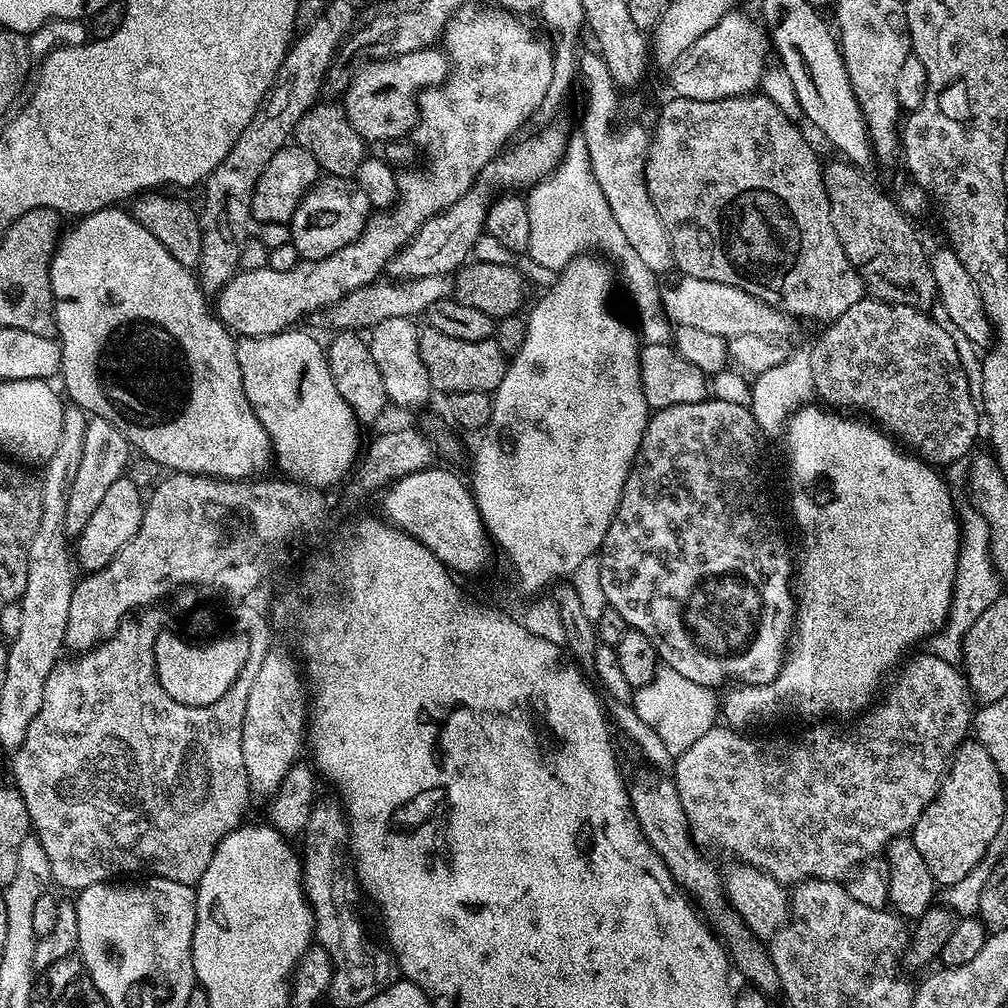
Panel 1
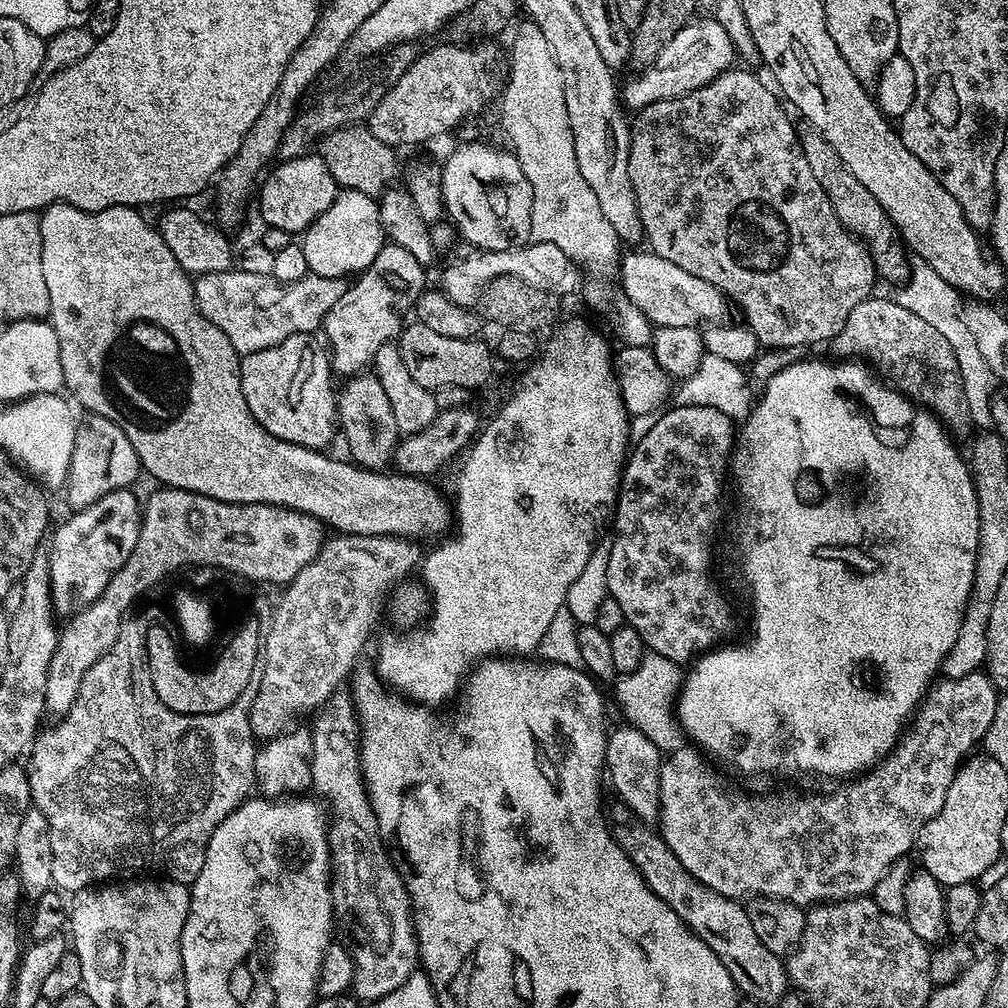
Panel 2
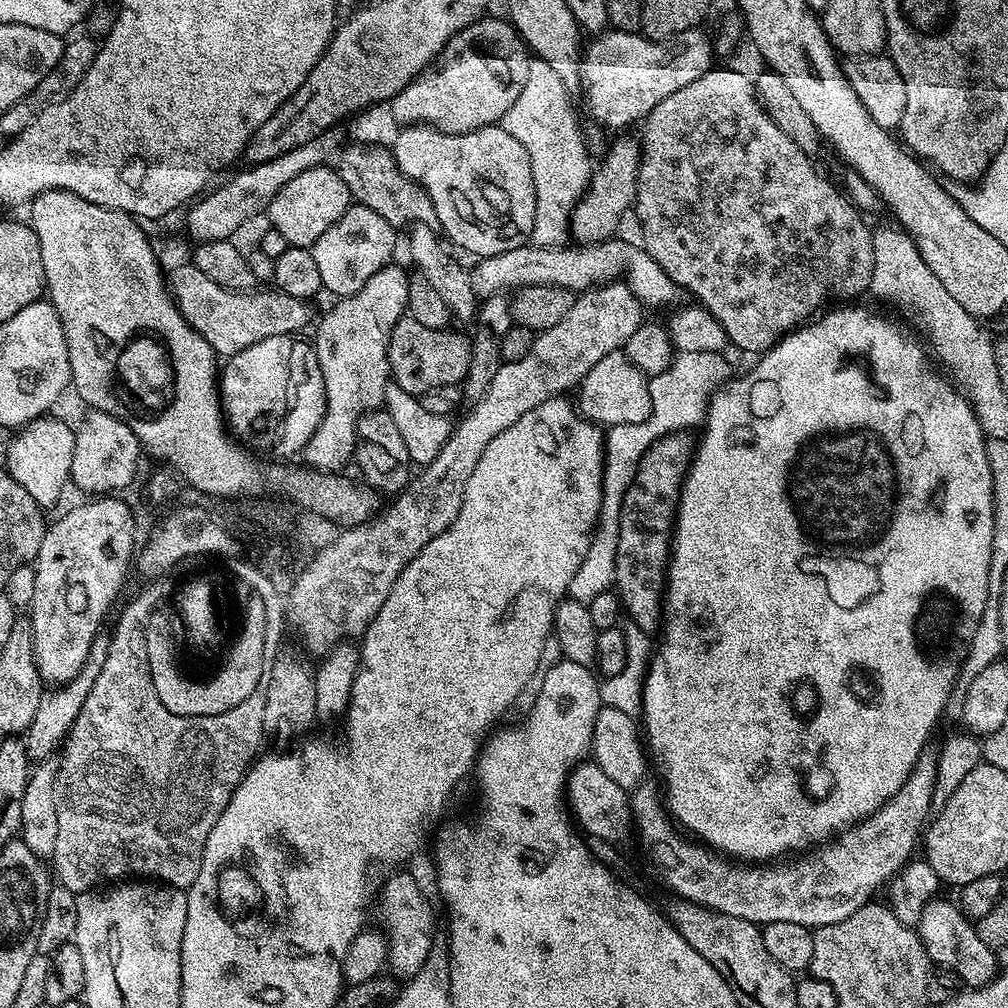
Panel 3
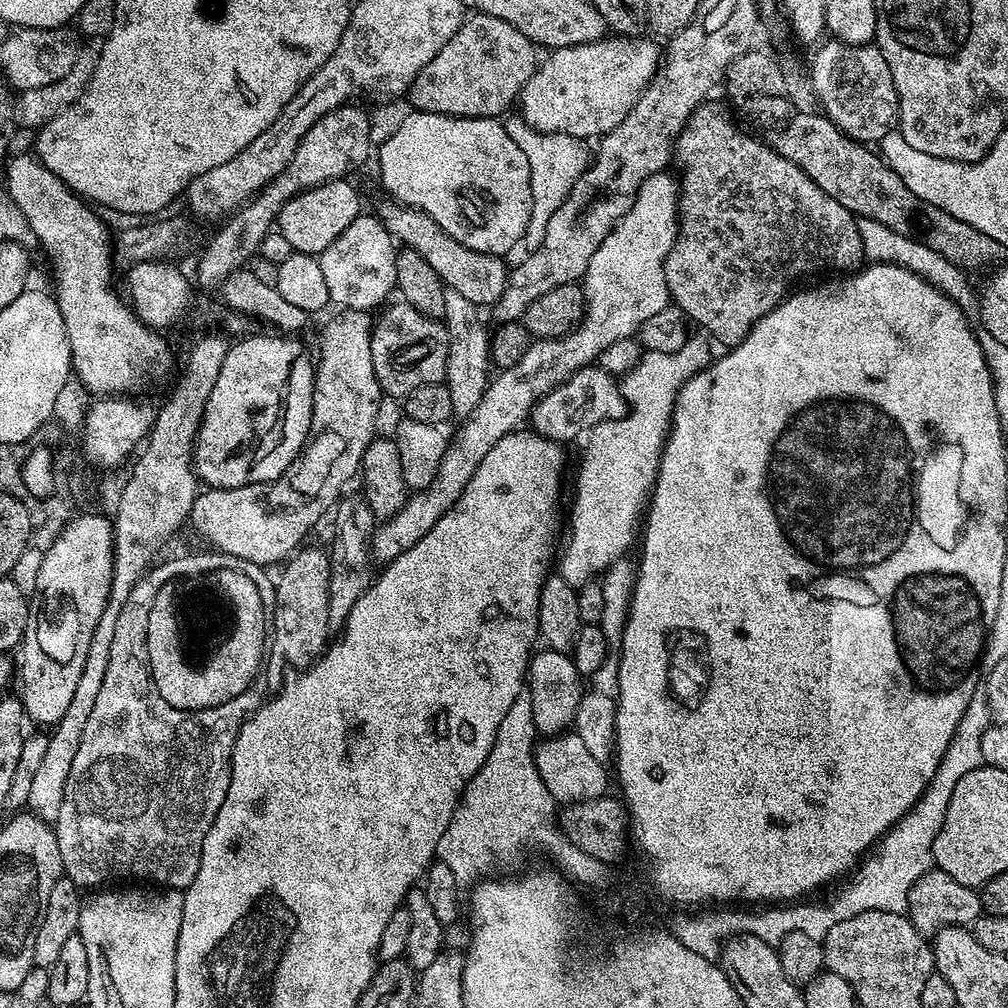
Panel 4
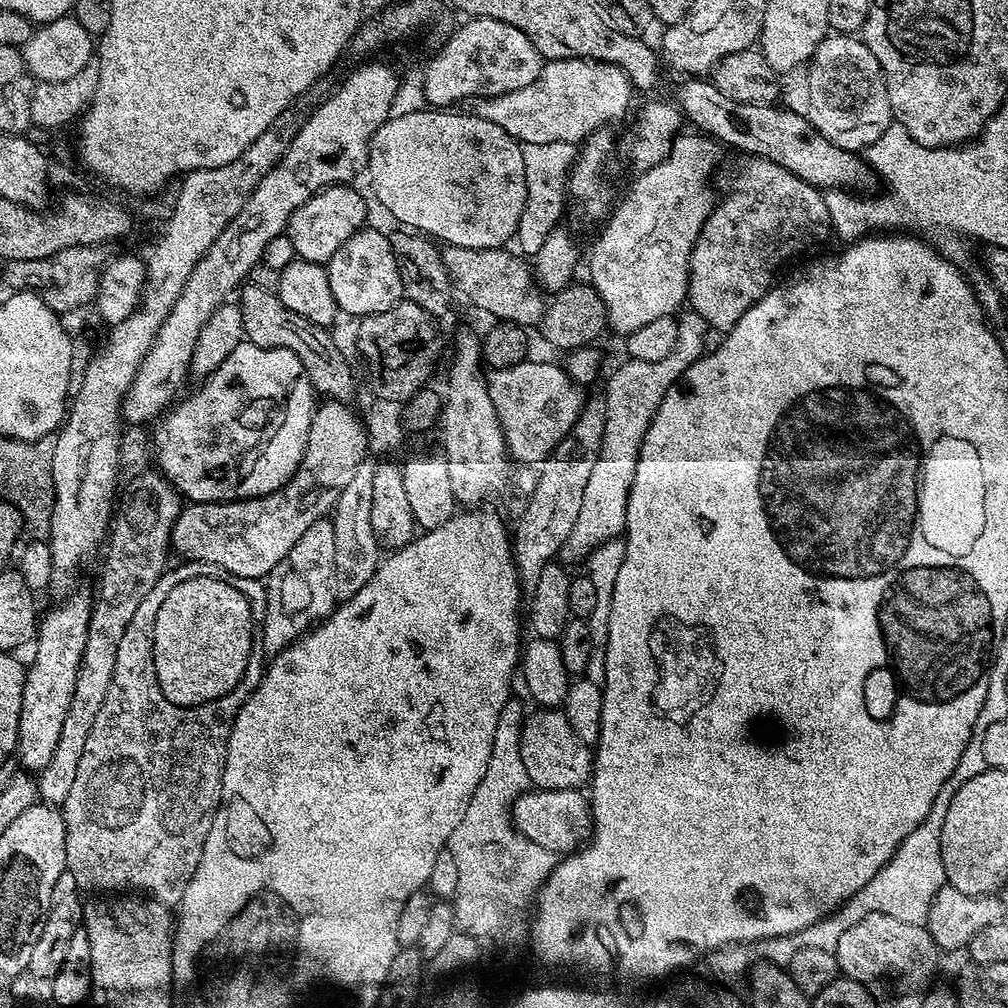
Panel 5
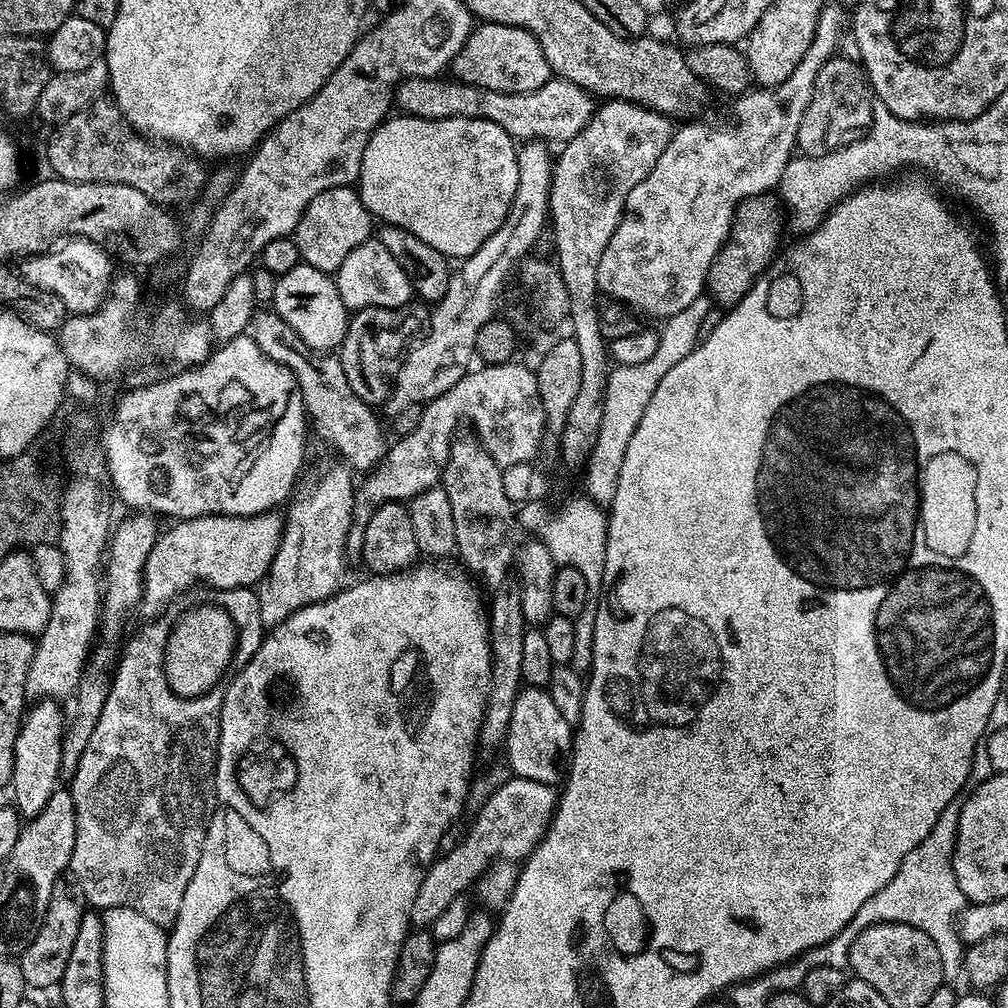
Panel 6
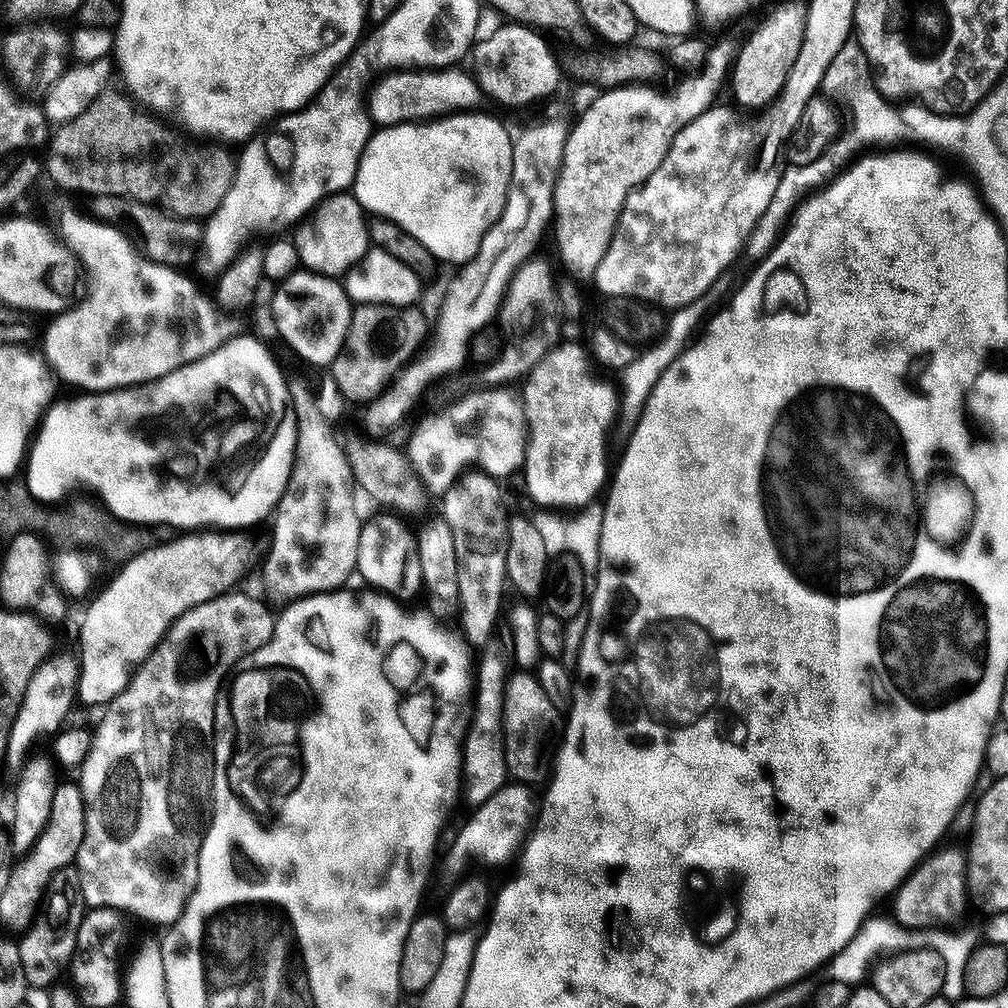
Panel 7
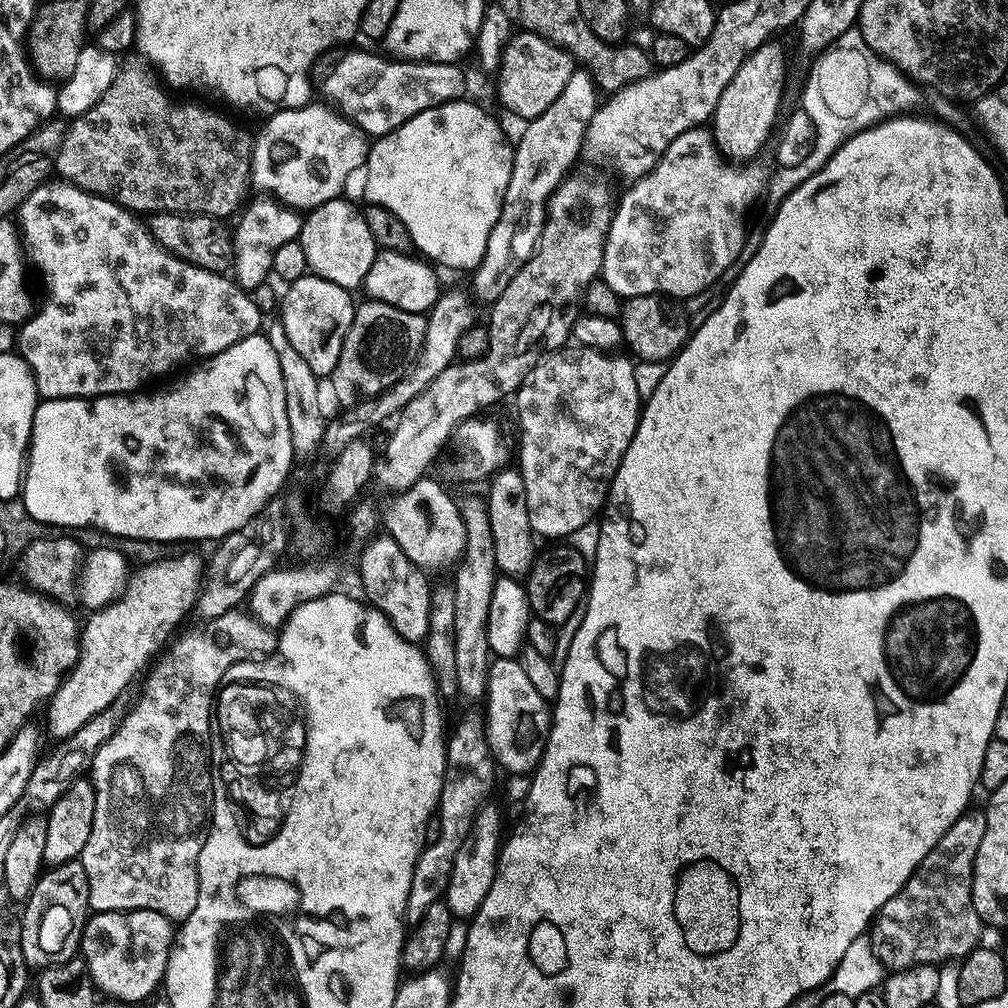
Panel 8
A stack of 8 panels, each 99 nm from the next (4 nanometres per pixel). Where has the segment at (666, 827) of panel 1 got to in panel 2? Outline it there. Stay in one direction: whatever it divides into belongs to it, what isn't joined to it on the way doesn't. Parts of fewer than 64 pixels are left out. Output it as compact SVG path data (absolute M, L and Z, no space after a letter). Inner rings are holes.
M631 726L612 728L608 733L608 745L604 755L606 776L612 779L612 788L617 792L619 803L628 807L631 815L639 820L652 822L660 814L660 766L662 751L650 742L641 730Z

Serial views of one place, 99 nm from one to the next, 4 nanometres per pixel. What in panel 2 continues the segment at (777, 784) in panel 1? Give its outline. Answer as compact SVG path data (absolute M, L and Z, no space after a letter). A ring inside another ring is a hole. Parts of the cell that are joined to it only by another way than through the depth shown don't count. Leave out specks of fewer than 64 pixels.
M983 671L974 674L966 674L966 678L961 680L950 680L940 678L933 683L928 690L928 695L924 697L916 715L912 717L910 723L905 727L904 734L892 752L884 757L874 768L869 768L867 773L859 778L849 779L841 786L837 792L832 792L829 796L784 796L781 800L751 800L748 796L735 796L732 792L727 792L722 785L716 784L716 776L708 769L708 764L703 760L695 747L681 746L676 751L669 751L663 757L660 766L660 814L658 817L658 831L663 836L666 846L670 846L672 853L686 866L688 873L698 882L710 886L710 890L716 890L731 900L743 901L745 898L759 898L769 896L775 900L785 900L791 904L801 906L824 906L829 902L839 902L842 900L854 900L867 897L875 893L878 882L886 875L899 860L905 859L908 851L917 847L920 839L920 831L942 810L942 802L946 802L946 790L950 790L950 782L954 782L956 769L960 767L962 761L973 751L972 748L983 741L986 730L990 730L990 722L994 722L994 710L998 699L998 689L992 683L992 679Z

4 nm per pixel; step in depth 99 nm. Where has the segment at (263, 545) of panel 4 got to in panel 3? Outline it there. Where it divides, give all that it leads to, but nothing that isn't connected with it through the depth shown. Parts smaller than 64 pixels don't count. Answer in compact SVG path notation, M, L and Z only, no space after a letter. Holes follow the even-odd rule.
M390 262L362 290L349 296L341 296L335 301L336 305L325 314L316 328L314 347L318 366L322 370L324 383L324 417L314 430L310 442L302 450L303 463L315 468L317 472L339 473L344 463L353 459L356 451L356 427L362 417L368 412L375 412L383 405L386 386L390 383L388 370L388 343L394 325L405 315L408 306L408 277L407 271Z

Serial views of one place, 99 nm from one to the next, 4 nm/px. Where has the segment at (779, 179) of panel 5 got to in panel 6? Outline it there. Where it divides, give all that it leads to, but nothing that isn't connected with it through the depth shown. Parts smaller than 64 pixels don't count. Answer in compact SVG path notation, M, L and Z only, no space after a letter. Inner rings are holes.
M775 195L751 196L737 208L728 241L722 245L708 271L707 295L719 307L721 304L721 309L727 310L737 304L756 285L757 278L772 267L781 247L780 231L783 228L786 228L786 216L781 201Z

